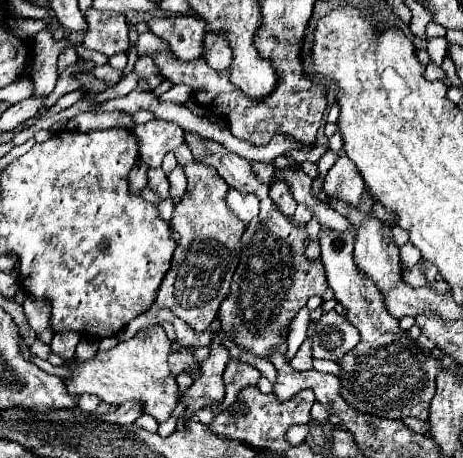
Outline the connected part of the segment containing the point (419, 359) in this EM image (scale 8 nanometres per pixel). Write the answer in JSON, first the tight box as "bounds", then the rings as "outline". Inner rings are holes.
{"bounds":[319,230,441,420],"outline":[[[329,230],[319,236],[321,260],[327,272],[327,280],[335,298],[345,306],[349,322],[359,330],[359,344],[339,360],[343,369],[343,390],[341,396],[353,404],[359,412],[383,416],[383,418],[403,418],[415,416],[419,420],[429,420],[429,402],[435,392],[437,372],[441,370],[439,360],[427,354],[409,334],[399,328],[399,320],[393,318],[381,294],[369,280],[361,276],[353,262],[353,232]]]}

